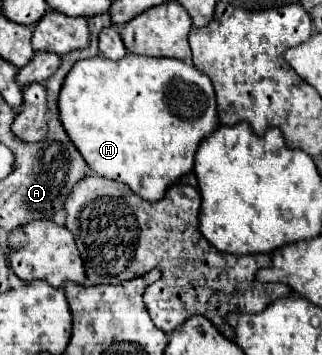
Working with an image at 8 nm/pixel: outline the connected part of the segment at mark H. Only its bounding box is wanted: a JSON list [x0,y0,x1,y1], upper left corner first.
[60,54,218,202]

